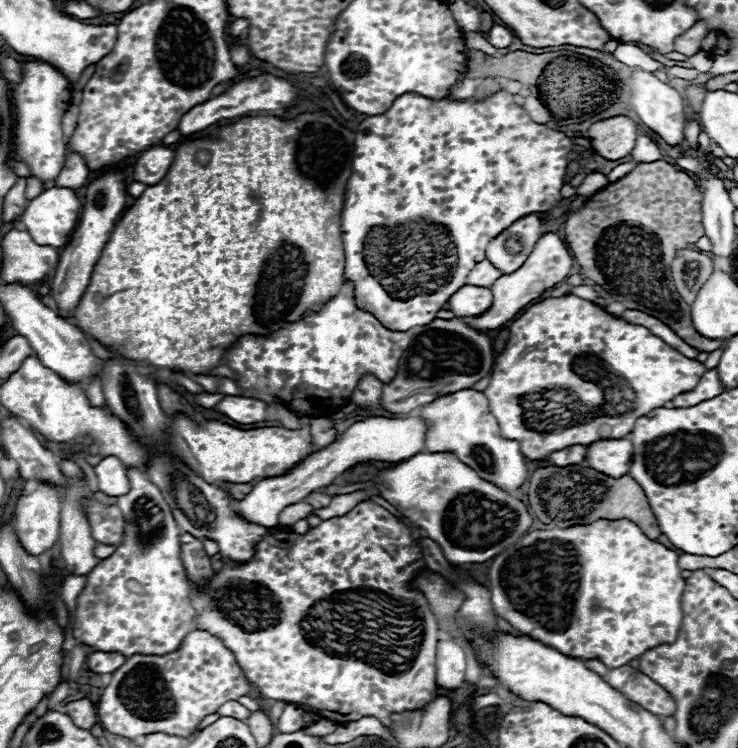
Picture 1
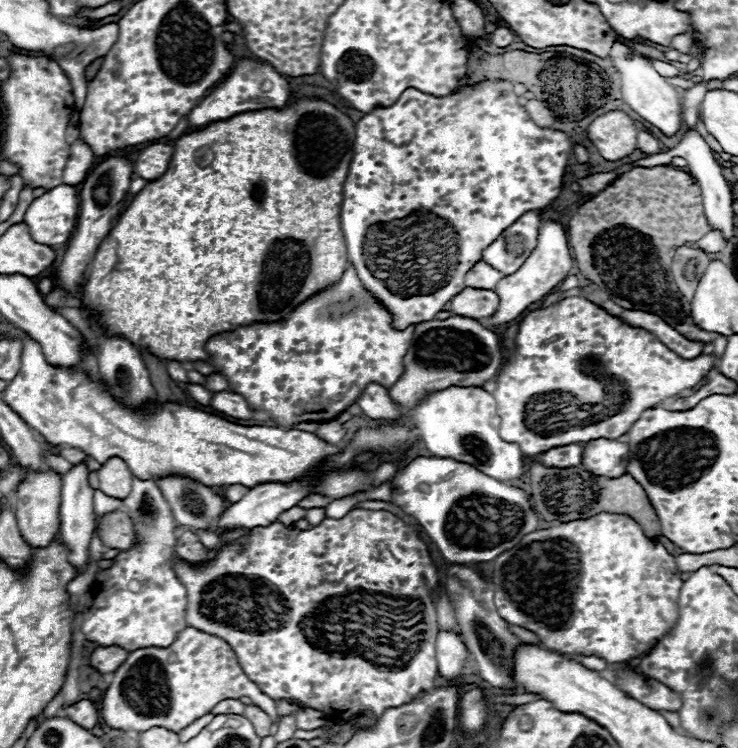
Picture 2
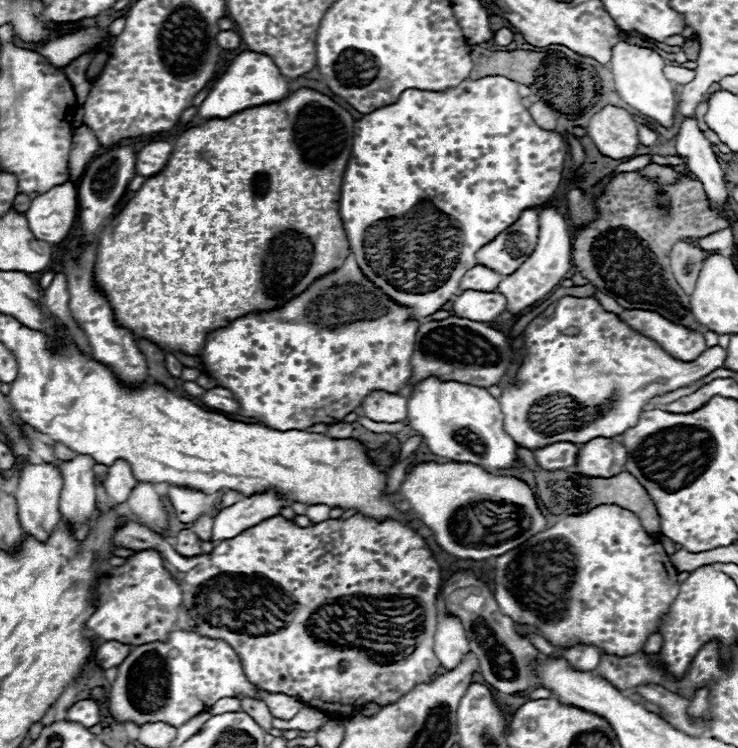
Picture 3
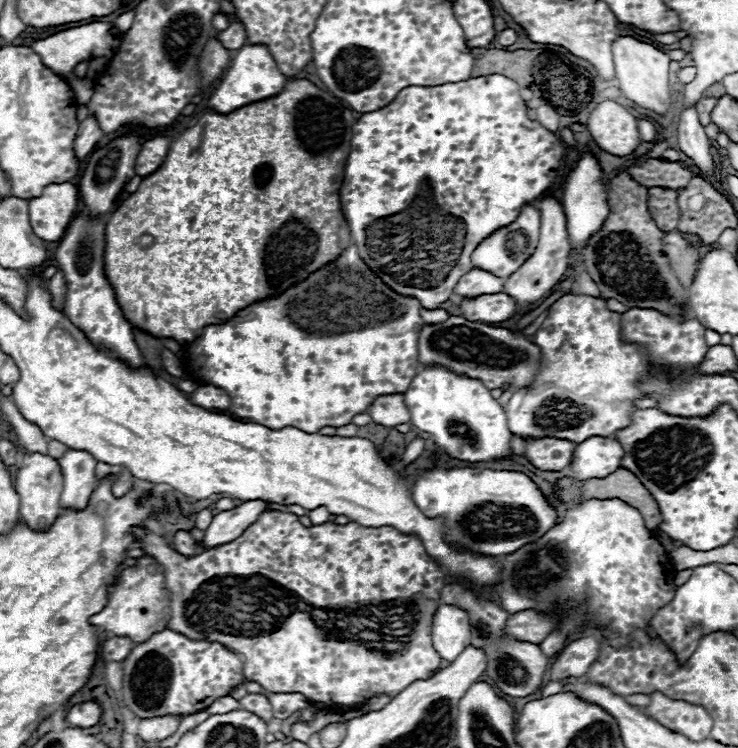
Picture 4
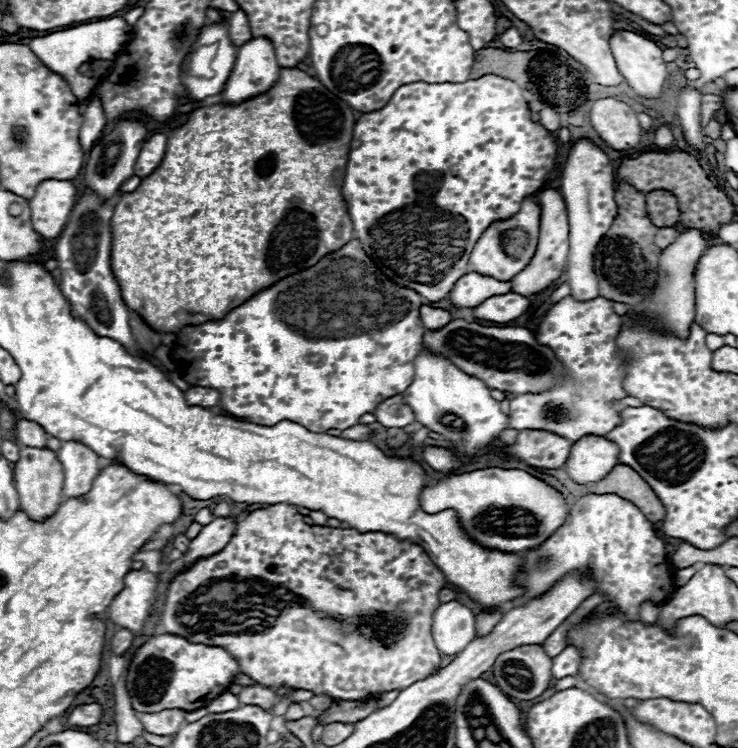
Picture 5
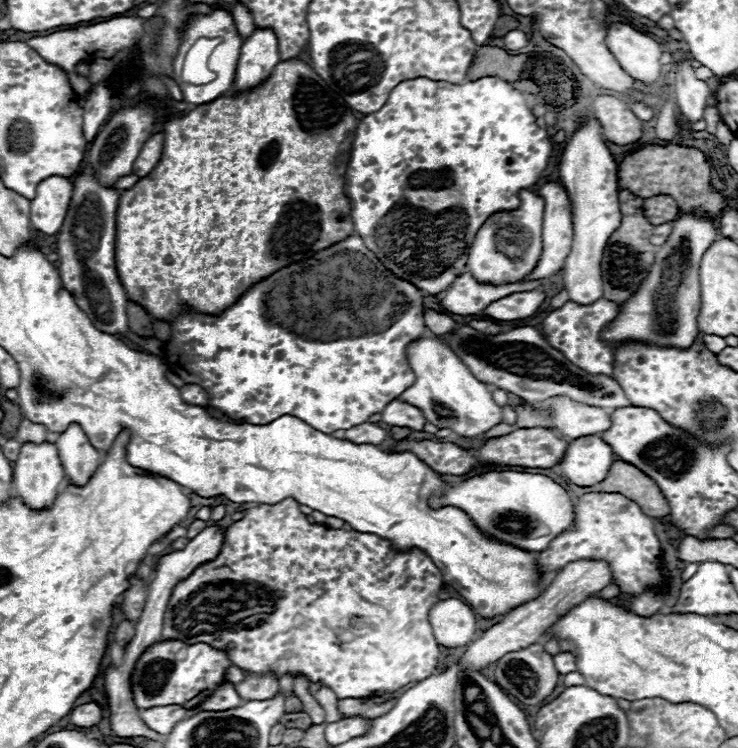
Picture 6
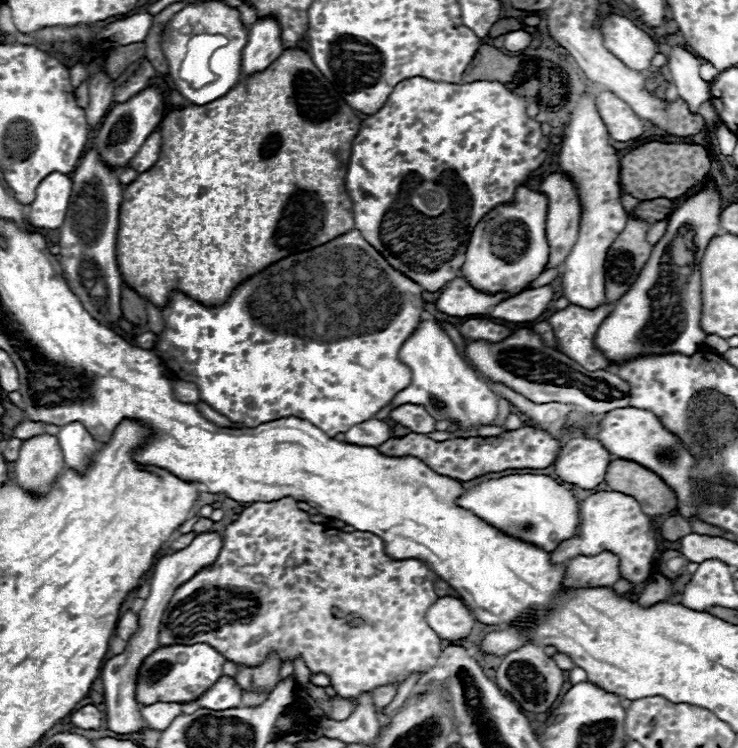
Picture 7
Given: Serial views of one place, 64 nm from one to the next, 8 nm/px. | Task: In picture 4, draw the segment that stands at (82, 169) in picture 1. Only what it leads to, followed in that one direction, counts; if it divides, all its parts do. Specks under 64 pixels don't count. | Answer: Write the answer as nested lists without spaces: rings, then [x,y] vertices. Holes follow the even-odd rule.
[[[88,116],[82,120],[78,134],[76,134],[76,156],[80,156],[80,160],[84,160],[100,142],[102,138],[102,130],[98,126],[98,120],[94,116]]]

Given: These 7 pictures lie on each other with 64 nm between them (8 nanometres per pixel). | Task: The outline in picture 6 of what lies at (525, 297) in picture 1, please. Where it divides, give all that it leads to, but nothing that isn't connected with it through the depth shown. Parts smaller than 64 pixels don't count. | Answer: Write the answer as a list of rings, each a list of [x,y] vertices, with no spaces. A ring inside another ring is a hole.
[[[546,182],[544,186],[538,188],[538,194],[544,198],[544,224],[542,224],[542,258],[534,272],[526,280],[540,280],[556,274],[562,266],[566,256],[570,254],[572,248],[572,238],[574,238],[574,226],[572,226],[572,202],[568,198],[568,192],[562,182]]]

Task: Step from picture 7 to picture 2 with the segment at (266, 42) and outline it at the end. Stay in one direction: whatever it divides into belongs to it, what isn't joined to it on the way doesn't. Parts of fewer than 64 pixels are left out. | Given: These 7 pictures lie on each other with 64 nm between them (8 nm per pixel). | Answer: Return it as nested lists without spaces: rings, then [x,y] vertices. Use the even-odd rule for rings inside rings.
[[[240,58],[236,60],[232,72],[216,86],[210,96],[206,96],[188,116],[190,128],[198,128],[204,124],[210,124],[214,120],[226,120],[240,112],[248,110],[260,110],[260,108],[282,108],[288,102],[290,96],[290,84],[288,80],[276,72],[276,68],[264,60],[252,60],[252,58]]]

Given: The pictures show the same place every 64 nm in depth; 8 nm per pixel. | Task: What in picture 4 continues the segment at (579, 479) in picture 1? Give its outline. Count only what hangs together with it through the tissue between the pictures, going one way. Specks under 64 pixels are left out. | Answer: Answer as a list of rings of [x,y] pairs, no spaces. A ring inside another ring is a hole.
[[[618,468],[606,478],[596,480],[584,480],[576,482],[574,478],[566,478],[560,482],[558,492],[562,502],[580,502],[588,498],[620,498],[628,504],[632,504],[648,524],[650,530],[656,530],[662,522],[662,512],[658,508],[658,502],[652,498],[648,488],[638,480],[638,476],[626,468]]]

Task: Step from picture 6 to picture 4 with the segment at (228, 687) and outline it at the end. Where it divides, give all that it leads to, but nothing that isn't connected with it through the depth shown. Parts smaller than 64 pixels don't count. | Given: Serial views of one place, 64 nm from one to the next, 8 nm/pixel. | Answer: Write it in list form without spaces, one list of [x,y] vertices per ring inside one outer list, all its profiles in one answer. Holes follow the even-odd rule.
[[[220,696],[204,712],[208,716],[212,716],[212,714],[224,714],[224,712],[230,712],[230,710],[236,710],[236,708],[240,708],[240,702],[236,698],[232,698],[232,696]]]

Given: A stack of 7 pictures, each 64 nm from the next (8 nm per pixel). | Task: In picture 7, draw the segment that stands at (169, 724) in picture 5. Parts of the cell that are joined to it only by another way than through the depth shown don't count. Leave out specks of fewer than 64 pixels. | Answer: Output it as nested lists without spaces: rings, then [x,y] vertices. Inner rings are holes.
[[[196,701],[188,703],[176,702],[154,702],[150,706],[142,706],[142,718],[146,720],[146,724],[154,730],[164,730],[168,728],[168,724],[180,716],[180,714],[192,714],[198,708]]]

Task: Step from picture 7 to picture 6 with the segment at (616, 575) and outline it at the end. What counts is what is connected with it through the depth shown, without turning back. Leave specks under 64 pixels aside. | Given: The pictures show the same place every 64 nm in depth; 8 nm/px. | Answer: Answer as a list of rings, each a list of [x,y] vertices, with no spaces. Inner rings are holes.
[[[576,560],[576,562],[566,564],[552,580],[552,588],[548,588],[548,592],[544,592],[544,596],[540,596],[540,600],[522,604],[520,608],[512,610],[500,624],[486,630],[478,640],[474,640],[468,646],[462,662],[470,668],[480,670],[482,666],[488,666],[488,664],[500,660],[508,652],[516,652],[520,648],[526,648],[528,644],[536,644],[538,638],[560,616],[564,616],[564,612],[568,612],[568,608],[572,608],[572,604],[578,604],[580,600],[584,600],[584,596],[588,596],[588,592],[598,592],[598,590],[606,588],[610,582],[612,582],[612,570],[606,560]]]

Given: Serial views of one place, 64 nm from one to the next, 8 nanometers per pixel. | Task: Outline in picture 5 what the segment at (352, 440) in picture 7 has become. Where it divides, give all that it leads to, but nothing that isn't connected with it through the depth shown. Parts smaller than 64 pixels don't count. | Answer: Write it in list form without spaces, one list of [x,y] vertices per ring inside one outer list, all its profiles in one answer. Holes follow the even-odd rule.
[[[356,424],[356,426],[352,426],[352,428],[342,430],[342,436],[348,438],[348,440],[370,440],[372,430],[370,430],[366,424]]]

